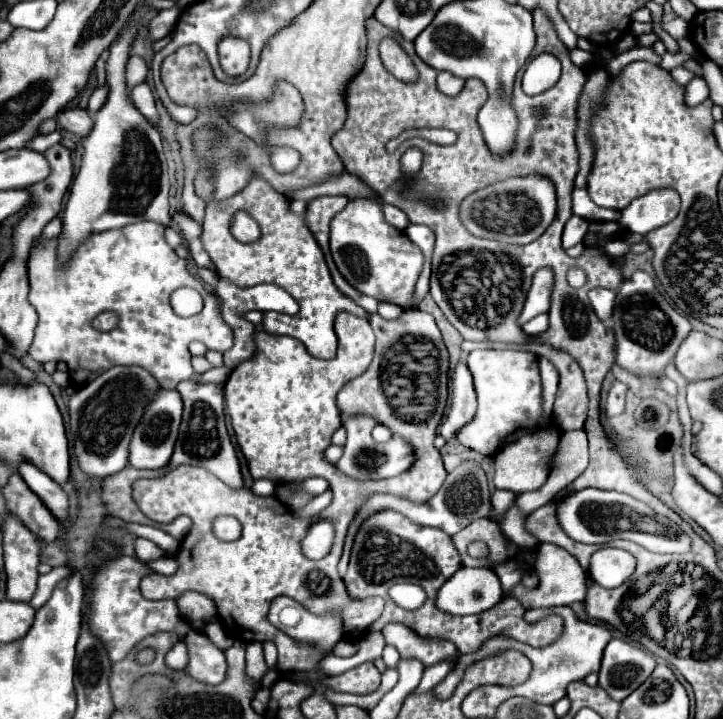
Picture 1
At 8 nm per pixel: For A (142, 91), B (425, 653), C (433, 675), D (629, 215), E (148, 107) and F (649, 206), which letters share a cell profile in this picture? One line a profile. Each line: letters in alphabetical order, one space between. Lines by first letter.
A E
B
C
D F

